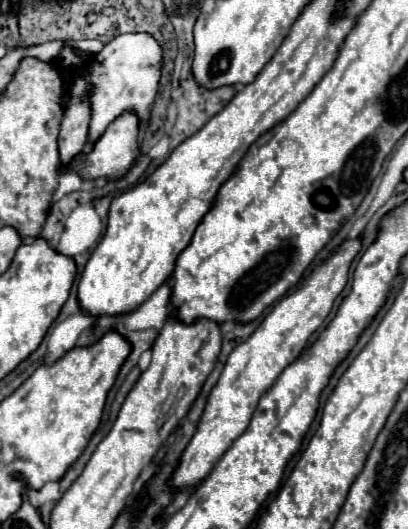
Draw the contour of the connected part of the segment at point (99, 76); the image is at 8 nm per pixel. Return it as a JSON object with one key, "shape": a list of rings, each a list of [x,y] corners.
{"shape":[[[120,34],[114,40],[110,40],[92,60],[90,64],[90,84],[94,86],[90,94],[92,102],[92,122],[90,122],[90,134],[88,140],[98,140],[106,126],[120,116],[124,110],[134,112],[140,122],[146,122],[150,116],[150,104],[156,98],[158,82],[162,76],[162,46],[152,38],[152,34]]]}

